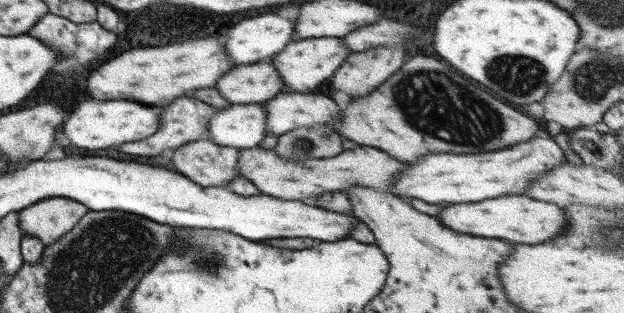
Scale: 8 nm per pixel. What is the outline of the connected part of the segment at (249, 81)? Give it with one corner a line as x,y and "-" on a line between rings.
270,60
259,61
247,65
236,65
230,71
222,74
216,81
216,90
231,104
263,103
272,99
280,91
288,91
288,86
282,82
278,70

